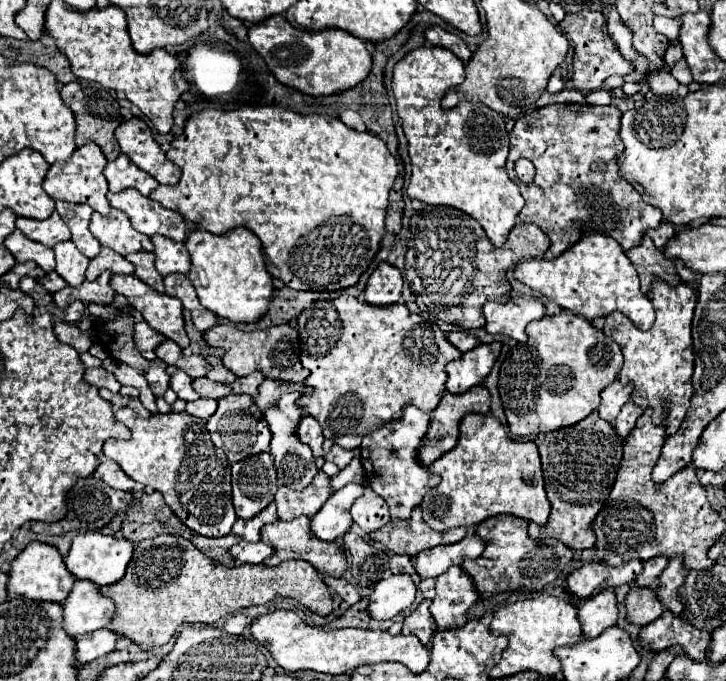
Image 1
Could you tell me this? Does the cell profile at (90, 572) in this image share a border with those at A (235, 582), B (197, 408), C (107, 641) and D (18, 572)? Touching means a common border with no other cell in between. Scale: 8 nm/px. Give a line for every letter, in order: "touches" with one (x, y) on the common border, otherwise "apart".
A: touches (124, 572)
B: apart
C: apart
D: touches (68, 570)

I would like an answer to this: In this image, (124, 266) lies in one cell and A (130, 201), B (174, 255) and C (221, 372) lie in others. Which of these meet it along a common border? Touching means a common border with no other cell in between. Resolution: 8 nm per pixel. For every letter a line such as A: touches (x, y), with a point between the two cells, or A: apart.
A: apart
B: apart
C: apart

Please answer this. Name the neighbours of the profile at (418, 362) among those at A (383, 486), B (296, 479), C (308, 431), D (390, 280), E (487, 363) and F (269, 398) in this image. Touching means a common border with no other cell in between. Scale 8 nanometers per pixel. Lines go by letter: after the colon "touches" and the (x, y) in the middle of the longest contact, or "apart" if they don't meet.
A: touches (394, 420)
B: touches (300, 406)
C: touches (318, 423)
D: touches (379, 306)
E: touches (447, 373)
F: touches (309, 388)

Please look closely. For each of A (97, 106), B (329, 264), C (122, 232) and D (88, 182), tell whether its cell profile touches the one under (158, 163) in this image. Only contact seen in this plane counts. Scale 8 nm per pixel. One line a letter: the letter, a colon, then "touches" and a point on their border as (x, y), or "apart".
A: touches (116, 138)
B: touches (177, 166)
C: apart
D: apart

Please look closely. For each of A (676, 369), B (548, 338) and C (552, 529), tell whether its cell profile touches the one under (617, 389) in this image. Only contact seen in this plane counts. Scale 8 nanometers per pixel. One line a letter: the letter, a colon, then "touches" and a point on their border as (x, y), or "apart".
A: touches (626, 384)
B: touches (604, 390)
C: touches (602, 418)

